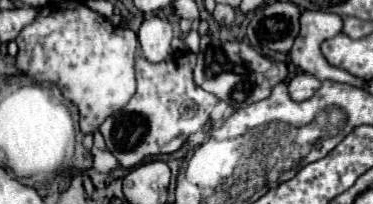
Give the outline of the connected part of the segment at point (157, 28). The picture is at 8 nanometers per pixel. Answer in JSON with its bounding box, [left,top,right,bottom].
[138,16,172,62]

